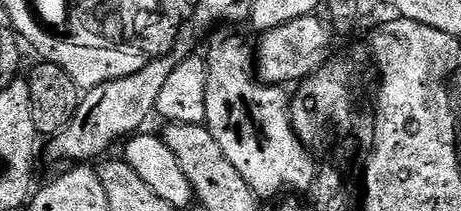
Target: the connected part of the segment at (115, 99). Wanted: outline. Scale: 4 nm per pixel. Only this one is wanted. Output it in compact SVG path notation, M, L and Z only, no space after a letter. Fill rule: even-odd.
M179 41L170 48L168 54L152 58L144 68L129 77L110 79L107 83L97 85L88 90L79 100L79 108L73 117L60 129L58 135L50 140L47 155L63 165L87 165L98 155L103 155L115 142L126 140L136 134L139 127L155 111L157 97L165 81L169 81L169 73L177 69L177 65L192 54L191 47Z

